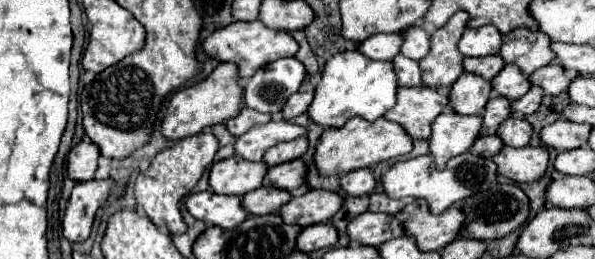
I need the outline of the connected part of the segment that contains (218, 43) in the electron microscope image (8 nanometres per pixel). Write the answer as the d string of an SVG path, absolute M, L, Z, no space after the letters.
M259 20L253 22L231 22L223 30L215 30L211 36L207 36L201 44L203 52L209 58L215 58L219 62L233 62L237 66L237 74L241 78L253 76L259 68L271 64L277 58L283 56L295 56L297 52L297 42L289 36L289 32L277 32L261 24Z

